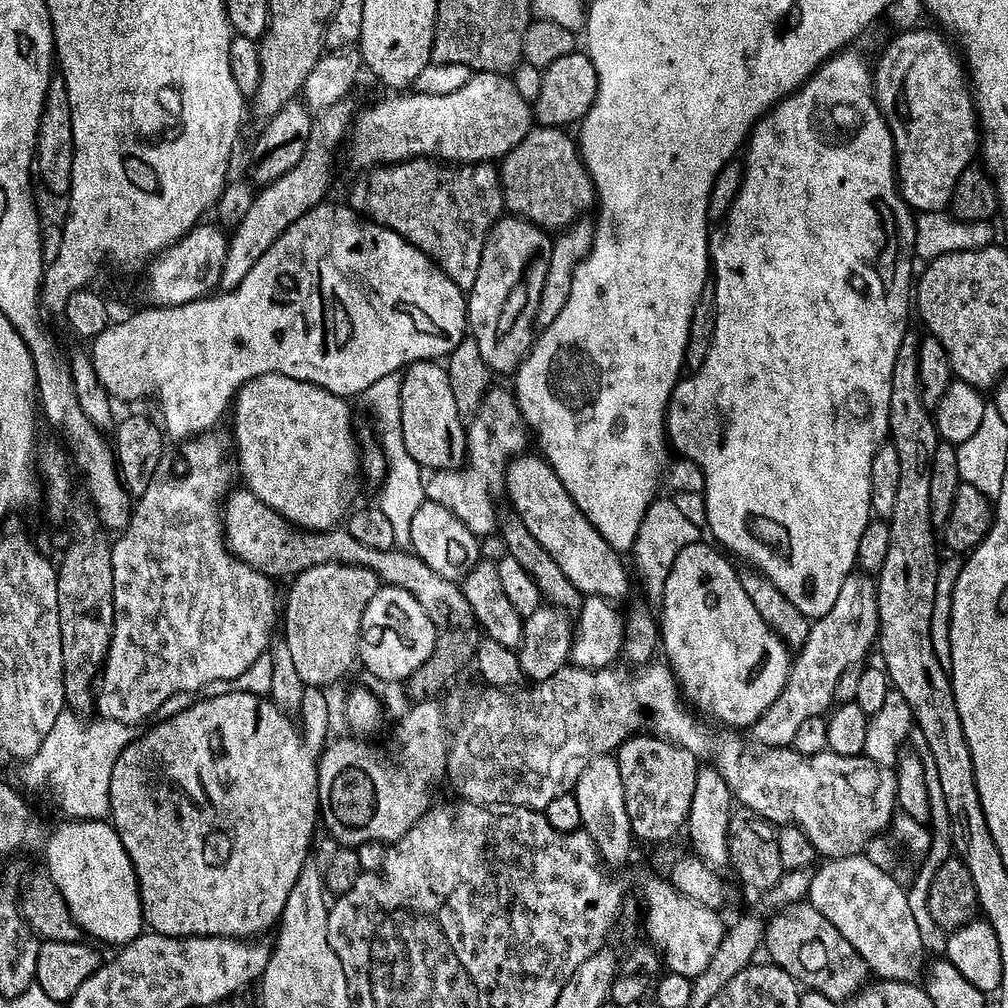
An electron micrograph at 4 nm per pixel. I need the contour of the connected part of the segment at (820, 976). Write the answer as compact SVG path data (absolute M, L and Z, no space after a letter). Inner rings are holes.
M812 904L786 905L773 911L766 921L762 944L772 955L769 956L771 963L786 970L805 989L826 994L826 998L837 1002L847 1002L869 983L870 973L862 954Z

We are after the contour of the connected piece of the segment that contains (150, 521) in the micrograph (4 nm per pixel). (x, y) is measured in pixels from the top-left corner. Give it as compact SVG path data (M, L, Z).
M207 431L203 435L193 436L192 439L187 439L183 442L177 443L175 445L176 449L165 451L163 458L158 462L158 470L154 470L154 478L150 478L150 486L146 486L146 494L142 494L135 501L132 516L128 519L128 525L123 528L119 533L120 536L115 537L114 543L112 544L112 573L114 574L114 626L112 627L112 637L110 638L110 650L108 651L108 656L104 659L104 666L100 669L100 678L98 681L98 691L94 696L94 708L97 713L105 720L117 720L123 724L129 726L136 726L139 720L144 720L147 716L152 716L164 703L167 702L171 696L176 696L179 692L197 692L199 693L206 687L210 682L218 682L219 680L236 680L238 674L243 674L248 667L250 667L254 658L265 655L269 651L270 643L274 638L274 633L272 633L272 627L277 627L278 624L278 604L276 608L276 588L274 585L273 577L269 576L266 572L260 572L257 568L252 568L246 562L242 562L237 556L232 555L228 551L228 545L224 539L224 525L222 523L222 505L230 491L233 487L232 484L232 472L234 476L234 464L230 459L230 452L224 449L224 444L215 436L215 431Z

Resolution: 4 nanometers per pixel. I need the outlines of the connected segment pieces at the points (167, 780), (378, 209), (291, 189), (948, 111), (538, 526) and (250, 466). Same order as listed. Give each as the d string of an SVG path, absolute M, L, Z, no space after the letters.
M305 687L300 703L299 719L304 719L304 736L296 729L289 713L284 712L271 699L249 692L227 692L217 696L200 698L197 704L173 714L169 720L156 724L145 736L137 735L118 754L114 770L110 774L110 823L134 866L136 881L140 887L140 905L144 911L144 923L153 932L164 936L235 936L256 938L259 932L279 921L286 906L286 898L294 889L299 871L308 859L312 848L312 835L318 828L320 799L318 798L318 765L320 753L326 747L328 736L328 700L318 688Z
M417 158L415 160L399 160L397 164L377 166L365 171L361 176L364 177L361 180L354 181L352 184L352 201L350 201L352 211L360 213L361 216L372 220L376 224L381 224L383 228L394 230L394 234L402 237L407 244L413 244L418 250L422 250L462 290L467 290L474 286L474 278L478 278L478 262L482 262L482 246L486 242L486 238L490 234L492 227L506 212L504 207L504 191L500 185L500 170L495 163L453 164L431 158Z
M351 99L334 102L322 112L315 113L310 126L310 142L306 142L306 150L294 166L294 170L286 170L282 178L263 185L257 191L254 202L250 202L250 210L246 210L246 218L242 218L231 229L228 236L226 262L222 262L222 274L219 287L227 290L236 288L246 274L250 274L250 266L274 246L274 242L290 227L302 214L311 208L325 203L328 187L332 184L332 167L336 164L336 151L341 151L346 137L350 132L350 125L354 119L354 107Z
M917 26L908 29L906 32L896 32L893 40L885 46L877 58L874 60L874 71L872 73L872 91L876 94L876 104L880 107L880 113L883 114L885 122L888 123L888 129L892 135L892 141L896 147L896 179L900 194L908 204L909 209L916 212L939 212L947 209L952 203L954 186L958 182L958 174L966 170L973 163L972 155L975 157L978 152L978 121L976 119L976 106L974 103L974 93L966 79L966 68L962 63L962 56L954 47L953 41L949 39L943 31L935 27L924 28Z
M521 454L514 456L508 463L504 475L504 492L512 503L511 511L519 516L520 520L538 538L542 550L558 562L562 574L574 582L574 586L584 596L603 596L605 600L619 601L619 596L628 592L628 572L624 569L621 553L615 552L594 530L594 526L578 510L574 498L566 494L566 486L554 474L547 460L539 454Z
M267 372L254 377L252 380L245 381L234 397L234 407L230 412L230 417L232 416L232 436L236 439L234 460L238 465L239 475L240 472L244 475L243 487L247 491L253 492L262 503L273 508L288 523L295 524L297 528L303 528L306 532L325 532L328 528L337 527L345 519L349 509L353 507L352 495L356 492L356 480L352 475L361 471L362 452L359 447L356 449L356 436L352 433L352 412L348 409L348 404L349 401L343 396L335 396L334 393L327 392L326 389L319 388L316 384L302 382L298 378L290 378L286 374L278 374L277 372Z

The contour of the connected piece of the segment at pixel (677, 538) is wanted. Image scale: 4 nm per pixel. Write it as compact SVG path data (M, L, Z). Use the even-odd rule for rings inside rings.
M663 498L653 500L642 520L638 538L630 550L630 556L636 559L636 572L644 583L649 605L659 605L660 599L664 597L666 578L670 578L670 566L674 566L674 558L678 558L678 554L682 554L686 546L697 543L700 539L699 526L674 501Z

